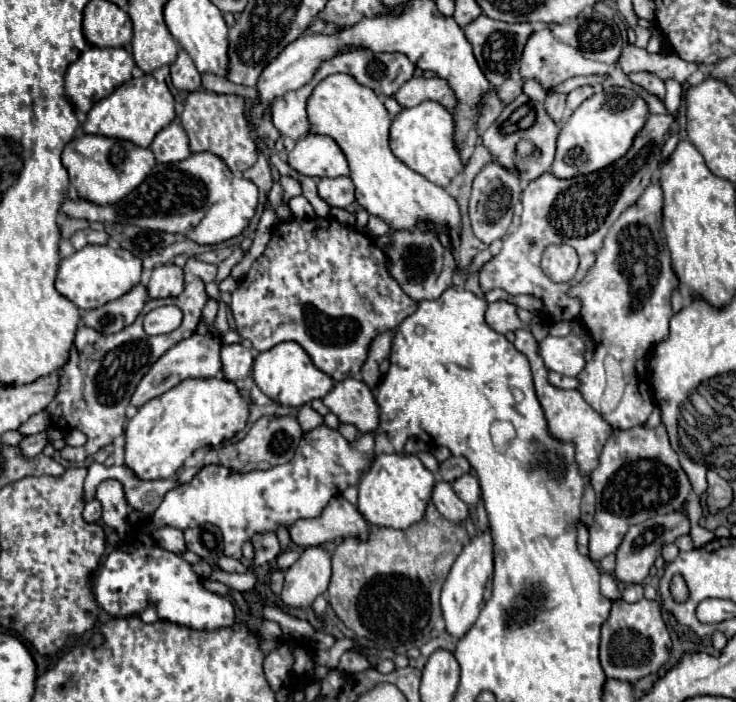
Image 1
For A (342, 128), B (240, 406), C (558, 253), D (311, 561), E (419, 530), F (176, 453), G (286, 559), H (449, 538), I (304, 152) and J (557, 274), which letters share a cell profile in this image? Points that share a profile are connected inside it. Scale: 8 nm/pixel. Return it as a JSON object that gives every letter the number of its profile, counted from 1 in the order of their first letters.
{"A":1,"B":2,"C":3,"D":4,"E":5,"F":2,"G":6,"H":5,"I":7,"J":3}

